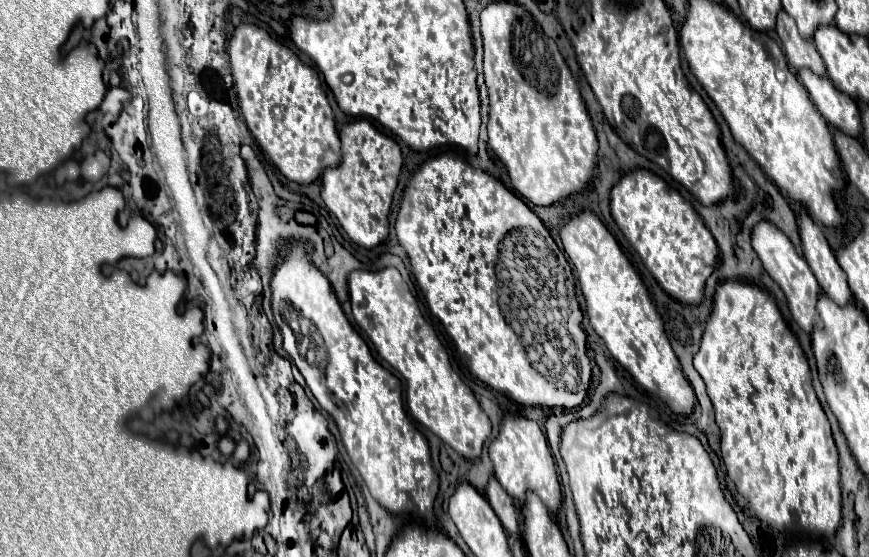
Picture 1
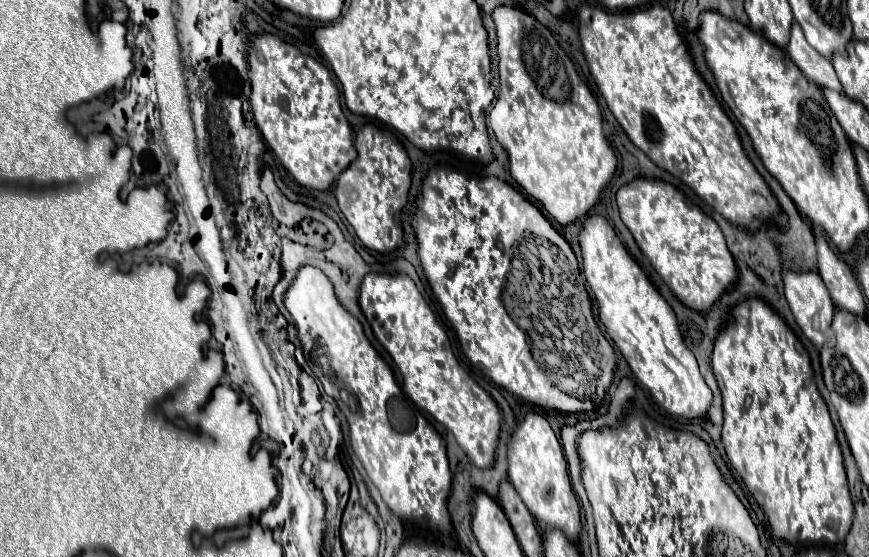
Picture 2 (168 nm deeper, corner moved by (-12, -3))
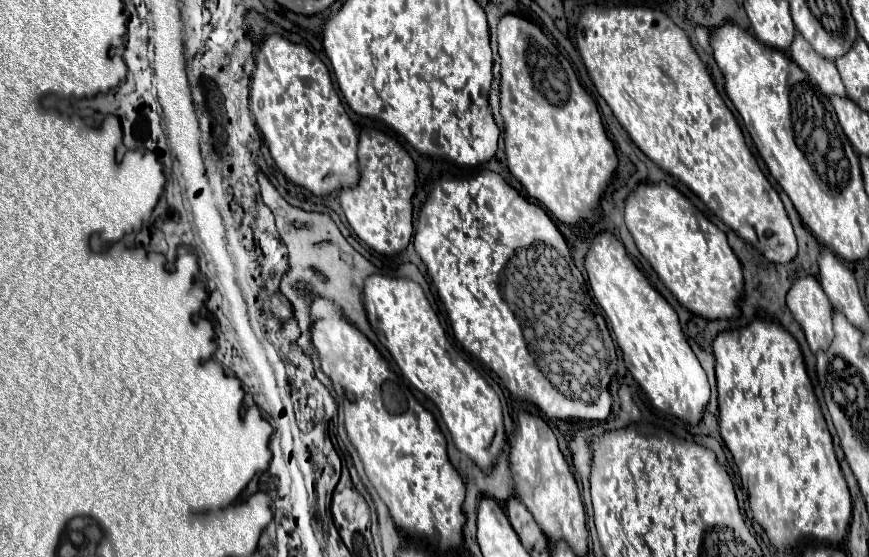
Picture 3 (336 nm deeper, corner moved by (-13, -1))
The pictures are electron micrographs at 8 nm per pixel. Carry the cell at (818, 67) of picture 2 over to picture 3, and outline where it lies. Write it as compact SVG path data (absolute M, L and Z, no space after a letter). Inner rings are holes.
M795 35L795 41L789 49L791 59L809 75L809 79L825 93L825 95L845 95L845 87L839 79L839 71L833 61L821 57L805 39L803 35Z

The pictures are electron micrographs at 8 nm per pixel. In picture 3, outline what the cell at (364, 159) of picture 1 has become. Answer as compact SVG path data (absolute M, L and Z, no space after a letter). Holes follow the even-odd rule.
M363 129L359 135L359 183L339 191L339 203L347 215L351 229L371 249L383 255L401 253L413 237L413 195L415 195L415 163L411 155L389 135L379 129Z

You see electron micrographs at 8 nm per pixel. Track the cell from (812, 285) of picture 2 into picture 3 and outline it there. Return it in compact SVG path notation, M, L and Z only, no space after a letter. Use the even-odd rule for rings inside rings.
M811 277L797 279L787 293L787 307L793 319L805 331L807 343L813 353L827 349L833 339L833 307L821 287L821 283Z

